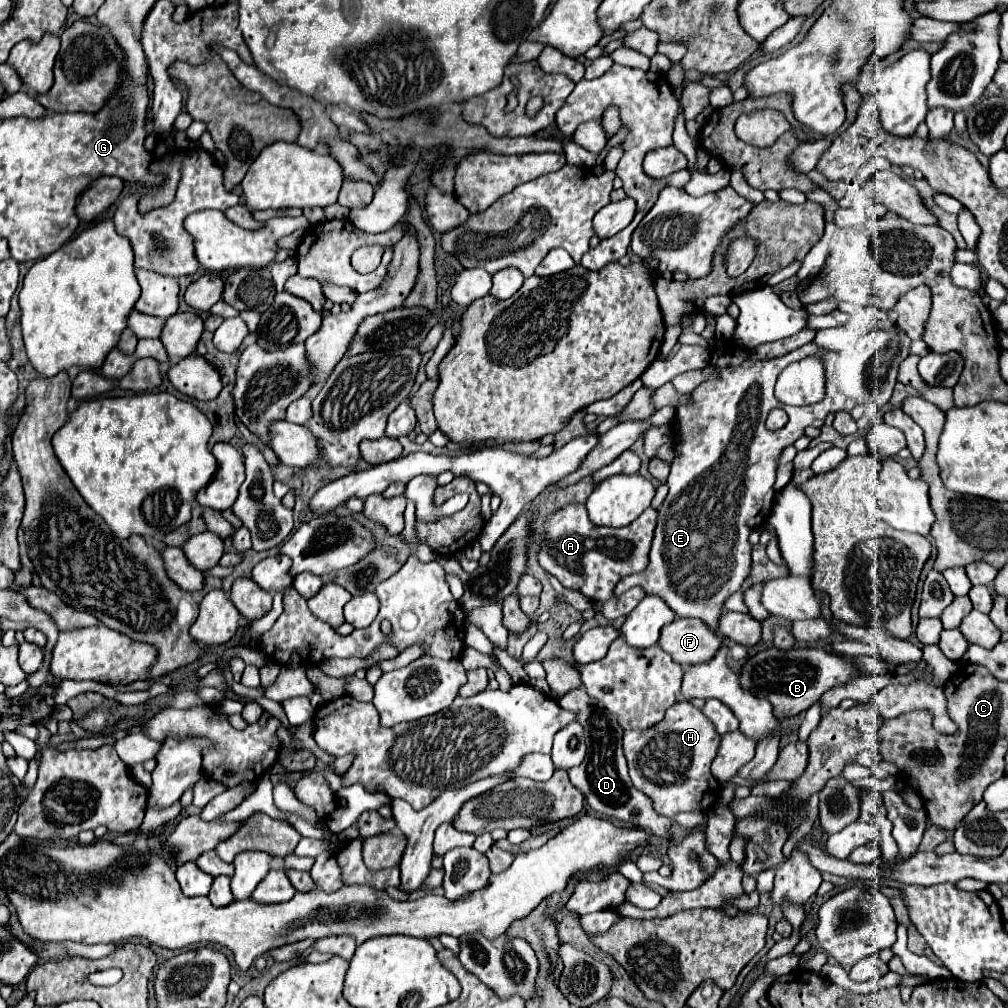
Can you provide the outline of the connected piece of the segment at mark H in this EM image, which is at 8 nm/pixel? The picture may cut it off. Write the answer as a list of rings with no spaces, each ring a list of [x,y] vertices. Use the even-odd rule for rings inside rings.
[[[674,703],[660,725],[640,731],[624,731],[624,753],[632,783],[652,799],[658,815],[676,817],[682,811],[708,811],[718,797],[720,785],[710,773],[712,759],[718,753],[720,735],[712,721],[692,703]],[[718,789],[718,791],[714,791]]]

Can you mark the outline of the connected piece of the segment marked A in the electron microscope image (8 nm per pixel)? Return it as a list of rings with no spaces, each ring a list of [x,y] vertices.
[[[566,503],[558,511],[550,513],[544,521],[544,537],[538,549],[538,563],[544,571],[552,575],[564,575],[566,587],[580,591],[590,601],[602,603],[600,613],[606,619],[618,619],[632,611],[632,607],[642,600],[646,593],[639,586],[634,587],[620,597],[614,597],[616,583],[636,571],[642,571],[648,565],[650,543],[656,527],[656,509],[646,509],[636,521],[626,527],[598,527],[588,515],[586,507],[580,503]]]

